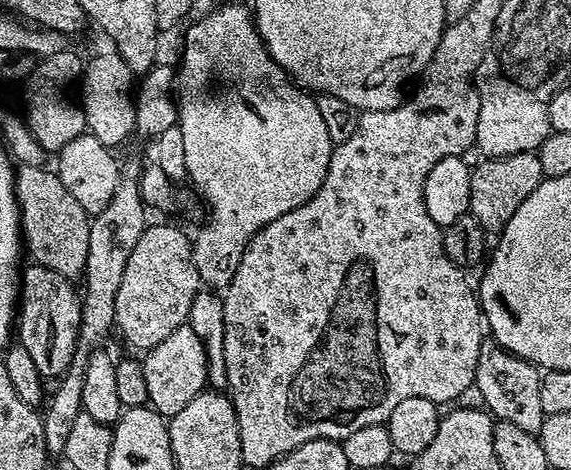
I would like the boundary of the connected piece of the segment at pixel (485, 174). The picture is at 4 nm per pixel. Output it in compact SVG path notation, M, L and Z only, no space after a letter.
M536 152L511 154L510 156L490 156L480 161L482 164L471 171L471 198L469 212L485 228L486 233L500 234L511 222L511 214L523 206L523 198L535 190L543 179L543 166L539 164Z

